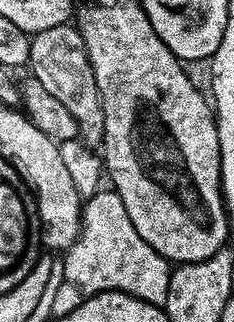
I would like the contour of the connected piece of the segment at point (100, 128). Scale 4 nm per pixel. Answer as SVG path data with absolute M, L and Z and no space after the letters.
M66 24L55 28L43 28L43 32L29 39L29 61L32 77L37 78L52 96L60 101L78 122L80 140L88 147L97 148L105 140L105 117L99 88L95 84L95 72L87 56L87 48L76 25Z

